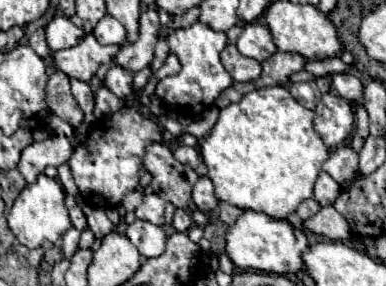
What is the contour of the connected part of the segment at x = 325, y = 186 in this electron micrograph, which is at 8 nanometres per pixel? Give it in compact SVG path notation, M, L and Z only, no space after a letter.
M321 172L317 182L315 182L315 190L313 190L313 198L321 204L321 206L329 206L337 200L337 196L341 194L341 186L327 174Z

